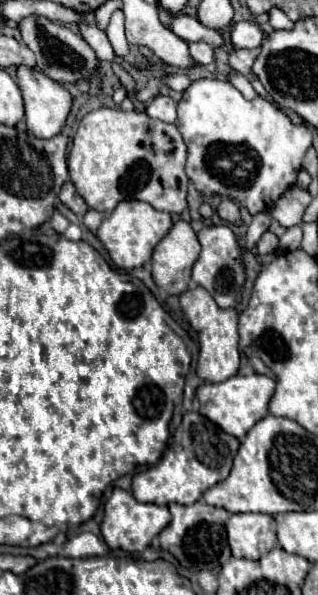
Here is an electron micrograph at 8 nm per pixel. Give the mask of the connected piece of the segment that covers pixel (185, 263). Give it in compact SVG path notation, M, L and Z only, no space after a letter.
M177 221L159 241L151 258L152 278L169 295L181 295L189 289L191 267L197 261L201 245L189 223Z

